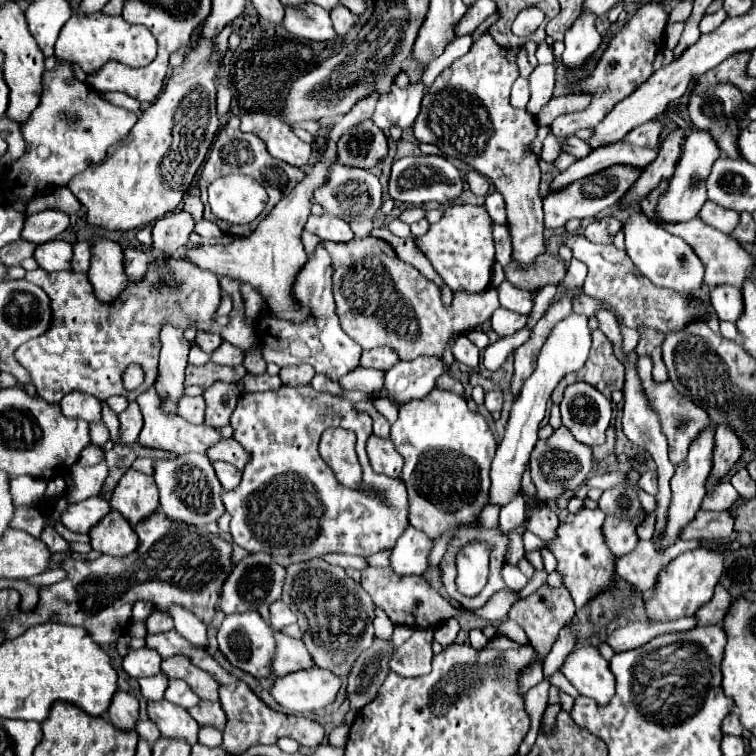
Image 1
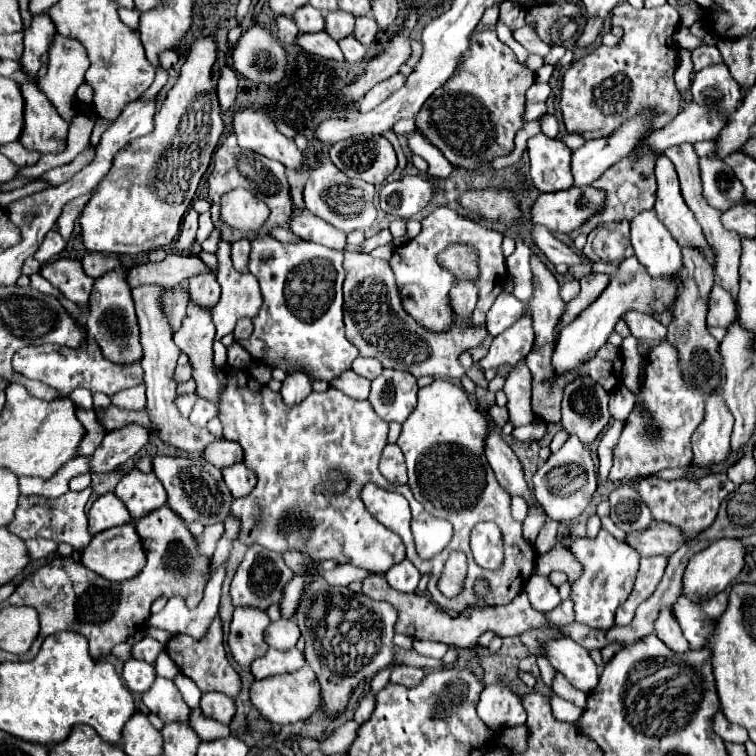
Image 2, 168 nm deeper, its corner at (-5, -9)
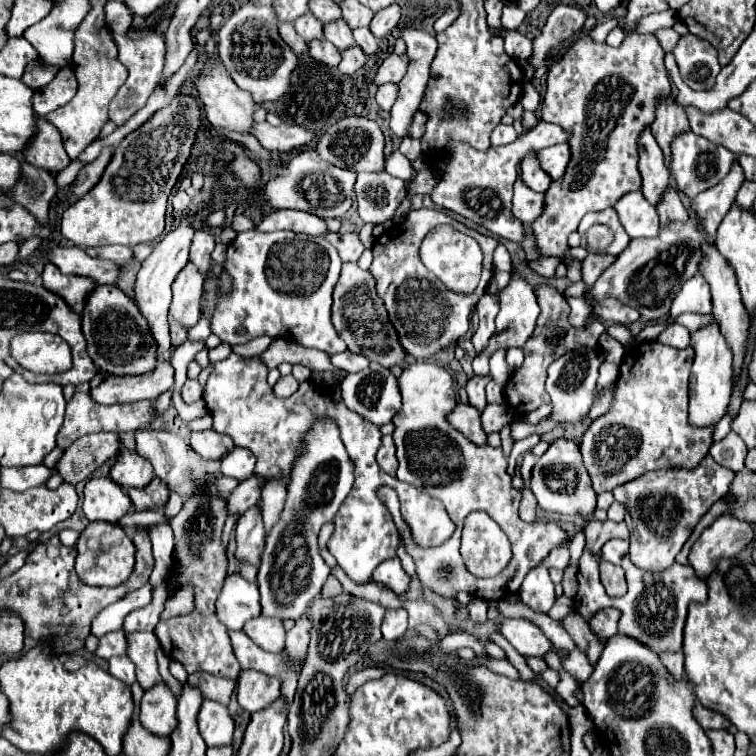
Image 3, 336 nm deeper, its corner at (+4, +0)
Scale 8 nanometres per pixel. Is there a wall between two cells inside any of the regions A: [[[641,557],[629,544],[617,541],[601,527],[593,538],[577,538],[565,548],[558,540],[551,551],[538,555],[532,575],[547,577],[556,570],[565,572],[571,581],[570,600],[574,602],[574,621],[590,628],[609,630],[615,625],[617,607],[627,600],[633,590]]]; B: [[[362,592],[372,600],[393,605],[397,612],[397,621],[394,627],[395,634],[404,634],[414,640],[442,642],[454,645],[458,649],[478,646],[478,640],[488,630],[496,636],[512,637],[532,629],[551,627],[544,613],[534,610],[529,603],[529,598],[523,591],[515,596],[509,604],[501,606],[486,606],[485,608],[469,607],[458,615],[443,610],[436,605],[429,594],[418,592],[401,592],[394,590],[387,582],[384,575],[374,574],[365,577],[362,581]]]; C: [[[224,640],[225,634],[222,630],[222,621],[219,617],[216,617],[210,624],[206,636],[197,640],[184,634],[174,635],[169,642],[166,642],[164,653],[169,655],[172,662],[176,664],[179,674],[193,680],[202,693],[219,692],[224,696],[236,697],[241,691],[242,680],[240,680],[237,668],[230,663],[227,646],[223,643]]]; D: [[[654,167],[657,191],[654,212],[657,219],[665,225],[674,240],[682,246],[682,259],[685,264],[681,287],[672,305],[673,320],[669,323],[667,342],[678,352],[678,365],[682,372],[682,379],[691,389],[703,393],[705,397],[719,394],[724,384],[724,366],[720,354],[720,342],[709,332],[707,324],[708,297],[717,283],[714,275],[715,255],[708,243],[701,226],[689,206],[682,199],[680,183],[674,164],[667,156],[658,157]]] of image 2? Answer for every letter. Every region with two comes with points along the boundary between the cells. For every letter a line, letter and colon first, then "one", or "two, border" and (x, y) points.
A: two, border (564, 548), (581, 567), (579, 575), (570, 580)
B: one
C: one
D: two, border (682, 247), (696, 248), (713, 267)

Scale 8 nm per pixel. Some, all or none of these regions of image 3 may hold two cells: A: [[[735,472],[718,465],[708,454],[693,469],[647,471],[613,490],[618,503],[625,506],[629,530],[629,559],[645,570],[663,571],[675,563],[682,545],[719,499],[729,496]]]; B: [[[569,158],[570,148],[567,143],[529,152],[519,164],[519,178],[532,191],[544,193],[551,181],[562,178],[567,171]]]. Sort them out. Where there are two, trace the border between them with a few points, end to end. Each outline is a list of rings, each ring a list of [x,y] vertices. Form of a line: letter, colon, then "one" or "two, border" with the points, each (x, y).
A: one
B: two, border (536, 152), (535, 157), (538, 160), (538, 165), (552, 180)

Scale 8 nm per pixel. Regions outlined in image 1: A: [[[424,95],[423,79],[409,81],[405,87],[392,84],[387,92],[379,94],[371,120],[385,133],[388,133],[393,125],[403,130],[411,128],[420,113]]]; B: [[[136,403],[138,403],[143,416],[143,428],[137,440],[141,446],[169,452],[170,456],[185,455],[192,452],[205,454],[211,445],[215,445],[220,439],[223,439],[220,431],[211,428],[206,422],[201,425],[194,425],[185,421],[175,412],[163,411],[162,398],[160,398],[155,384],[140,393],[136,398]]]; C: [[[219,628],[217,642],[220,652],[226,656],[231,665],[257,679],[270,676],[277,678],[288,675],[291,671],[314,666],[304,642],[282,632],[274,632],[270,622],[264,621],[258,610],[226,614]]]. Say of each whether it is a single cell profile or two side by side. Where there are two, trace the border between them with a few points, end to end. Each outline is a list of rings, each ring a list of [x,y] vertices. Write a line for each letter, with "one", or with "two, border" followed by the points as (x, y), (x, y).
A: one
B: one
C: two, border (275, 632), (274, 649), (271, 660), (268, 663), (272, 675)

